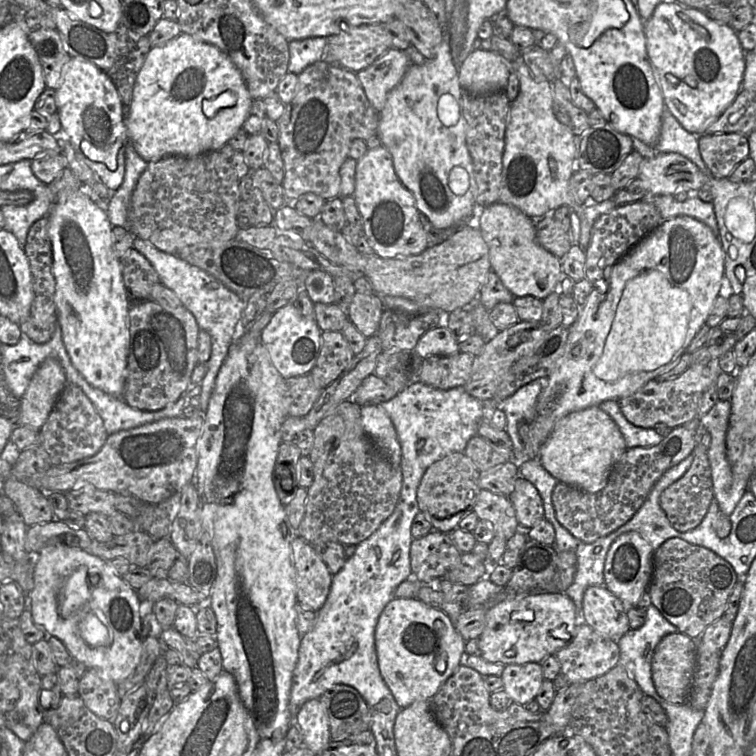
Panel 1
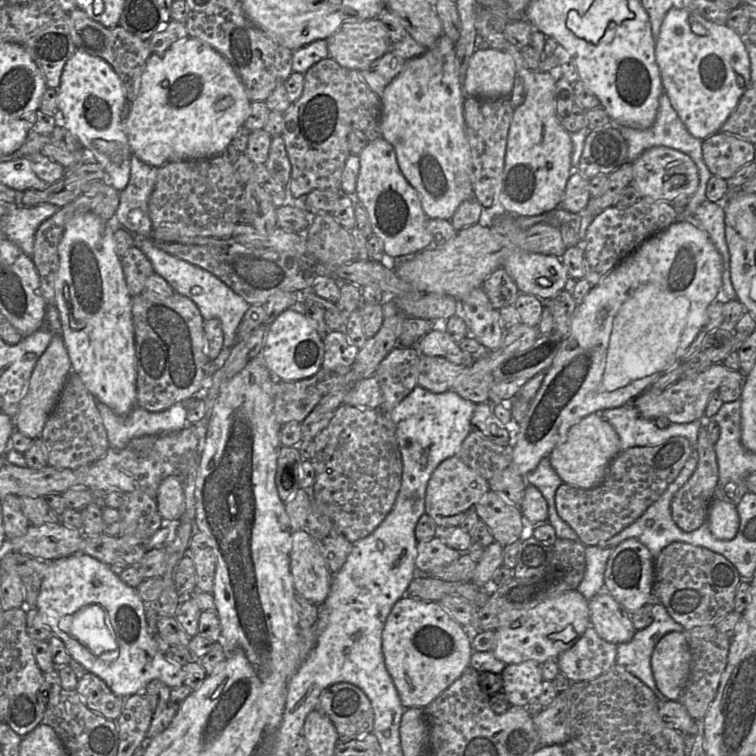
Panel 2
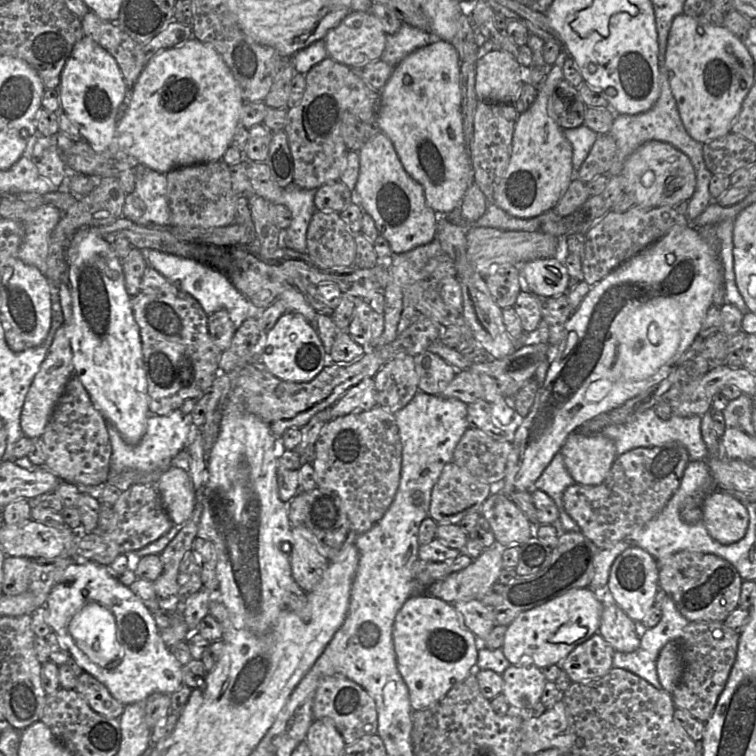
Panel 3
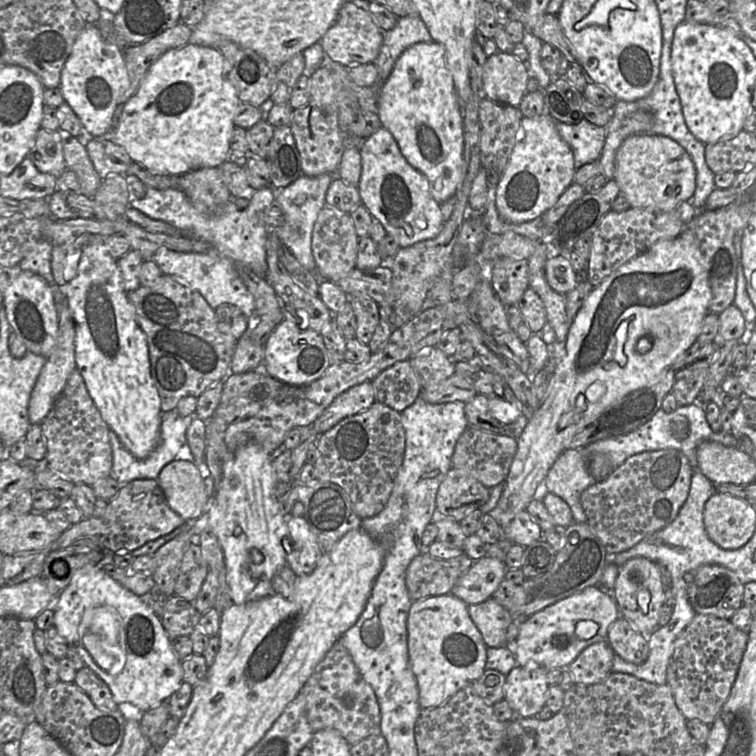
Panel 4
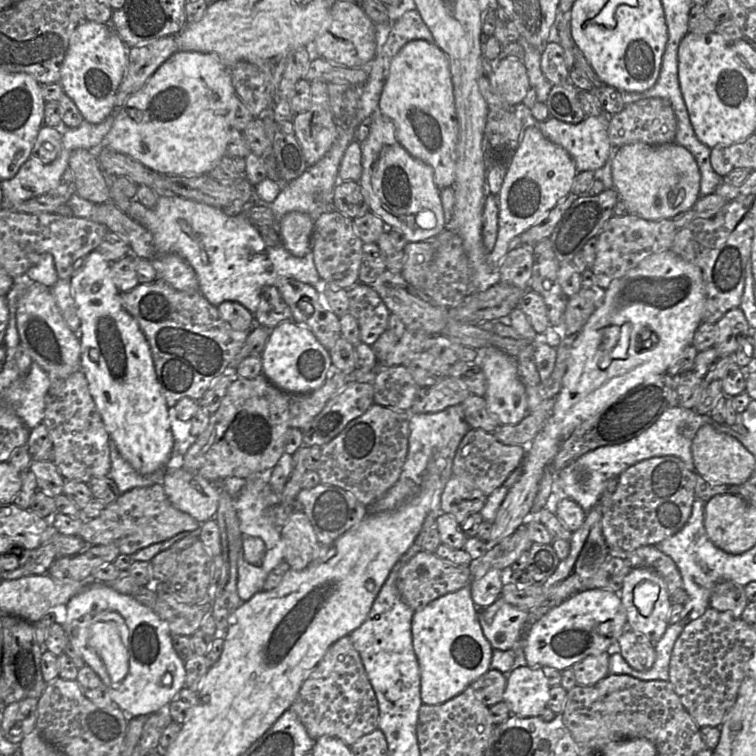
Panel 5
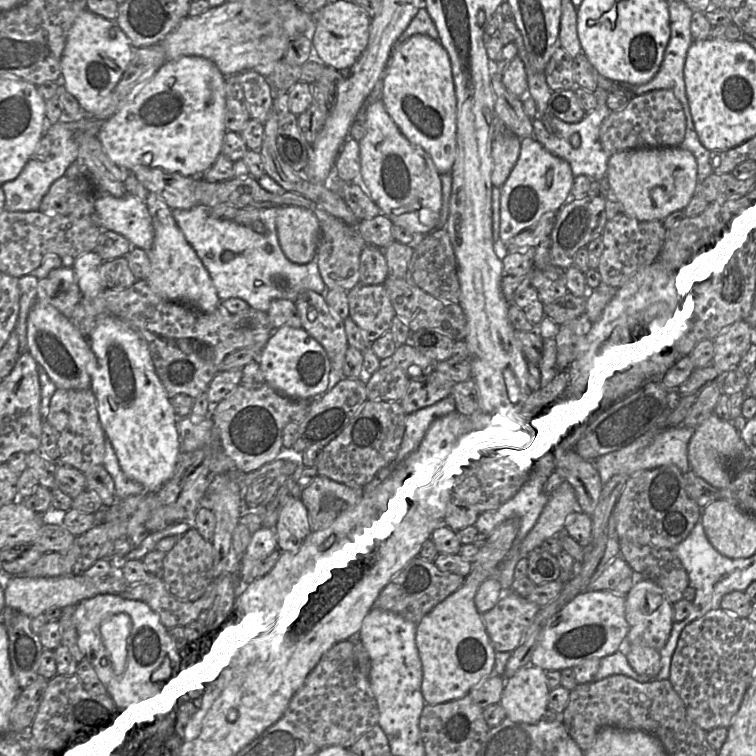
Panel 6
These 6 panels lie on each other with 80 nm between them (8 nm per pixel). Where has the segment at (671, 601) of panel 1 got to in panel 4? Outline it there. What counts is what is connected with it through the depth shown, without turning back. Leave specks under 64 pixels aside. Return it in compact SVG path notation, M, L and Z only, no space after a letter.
M703 564L684 575L687 598L697 615L730 620L743 605L744 584L732 570Z

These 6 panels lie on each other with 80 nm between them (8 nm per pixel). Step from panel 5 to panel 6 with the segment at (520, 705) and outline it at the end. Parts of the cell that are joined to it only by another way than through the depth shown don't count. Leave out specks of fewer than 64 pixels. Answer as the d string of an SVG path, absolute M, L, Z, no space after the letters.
M527 665L506 679L500 704L508 719L535 724L543 719L548 709L549 691L545 670Z

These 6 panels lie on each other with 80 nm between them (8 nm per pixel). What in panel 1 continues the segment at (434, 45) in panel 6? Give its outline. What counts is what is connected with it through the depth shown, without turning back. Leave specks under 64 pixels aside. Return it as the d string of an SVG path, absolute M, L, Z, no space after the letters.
M444 32L435 56L426 59L422 64L413 64L409 66L401 81L389 92L384 108L379 113L378 131L382 145L388 149L393 157L395 172L402 184L413 194L416 207L422 212L431 224L438 229L447 229L454 226L472 226L478 227L479 211L481 208L476 204L476 181L474 177L473 161L467 148L466 142L466 122L463 112L463 88L459 81L459 66L453 60L450 39L448 32Z

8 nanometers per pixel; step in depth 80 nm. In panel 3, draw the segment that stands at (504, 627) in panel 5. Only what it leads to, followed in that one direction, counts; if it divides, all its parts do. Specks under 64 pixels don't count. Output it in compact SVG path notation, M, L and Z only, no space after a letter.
M479 600L456 602L453 605L463 616L465 625L483 644L495 627L493 606L484 605Z

